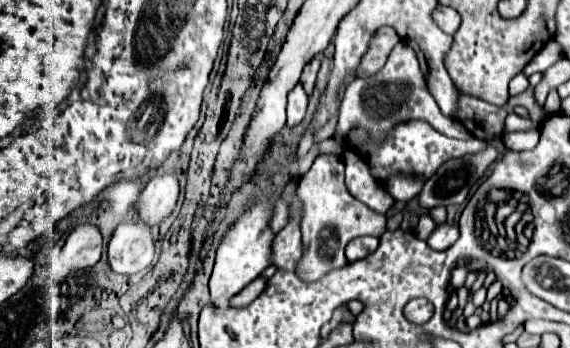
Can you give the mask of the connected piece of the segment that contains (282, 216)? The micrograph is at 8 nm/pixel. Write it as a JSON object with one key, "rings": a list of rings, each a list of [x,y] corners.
{"rings":[[[278,200],[276,202],[276,210],[274,210],[274,216],[272,216],[272,230],[274,232],[278,232],[278,230],[282,230],[288,222],[290,222],[290,204],[286,202],[286,200]]]}

